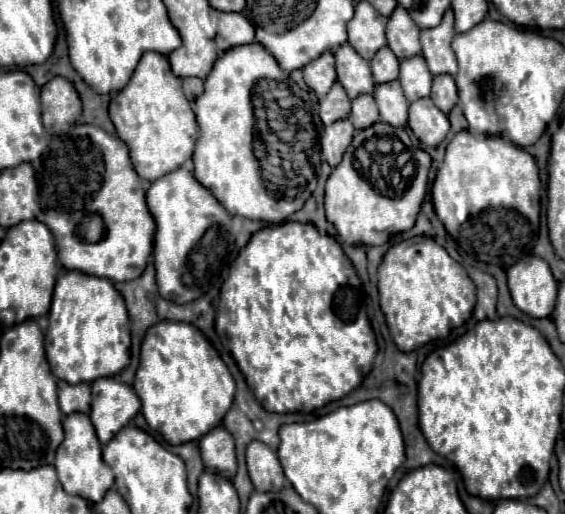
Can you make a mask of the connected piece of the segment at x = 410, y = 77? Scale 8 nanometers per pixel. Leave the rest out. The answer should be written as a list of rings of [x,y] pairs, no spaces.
[[[422,55],[404,59],[400,63],[400,83],[402,83],[408,103],[414,103],[414,99],[428,97],[432,79],[434,77],[430,75],[430,71],[426,67],[426,59],[422,59]]]

